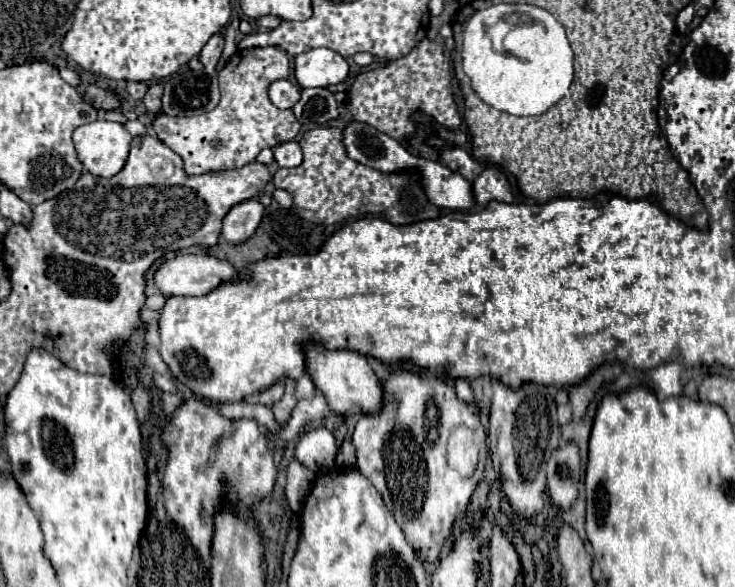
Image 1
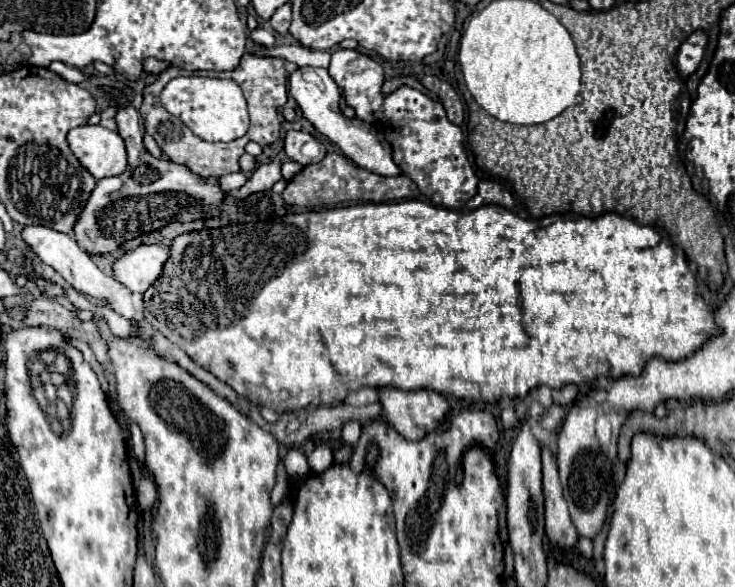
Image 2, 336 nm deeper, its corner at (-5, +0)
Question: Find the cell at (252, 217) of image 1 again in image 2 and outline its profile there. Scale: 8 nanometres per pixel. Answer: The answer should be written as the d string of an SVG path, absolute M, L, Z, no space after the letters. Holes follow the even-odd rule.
M270 163L270 165L258 165L250 177L250 181L244 183L244 187L238 189L236 197L238 199L246 199L248 195L254 195L254 193L260 193L260 191L268 191L272 189L272 185L276 181L280 181L282 175L280 175L280 163Z

